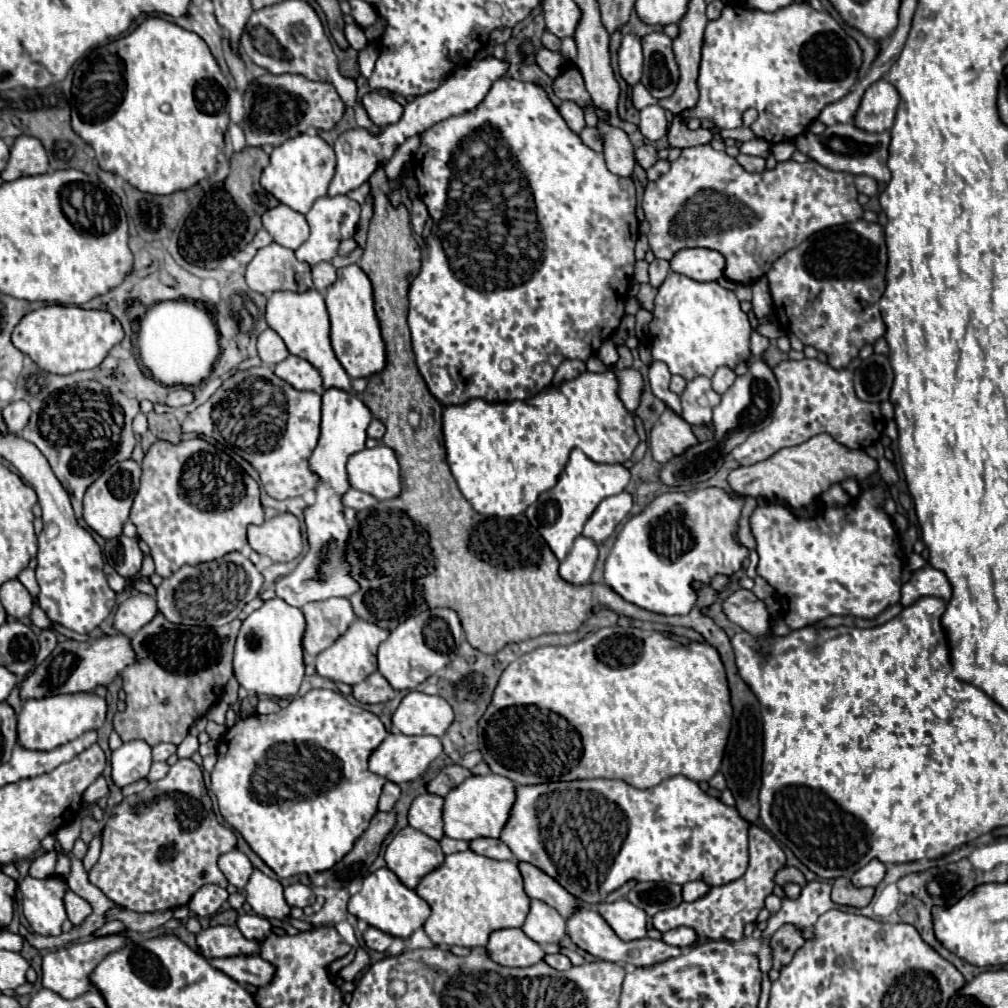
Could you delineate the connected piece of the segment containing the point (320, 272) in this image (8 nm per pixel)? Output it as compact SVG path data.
M319 262L313 266L313 284L317 290L329 288L337 280L337 272L331 262Z

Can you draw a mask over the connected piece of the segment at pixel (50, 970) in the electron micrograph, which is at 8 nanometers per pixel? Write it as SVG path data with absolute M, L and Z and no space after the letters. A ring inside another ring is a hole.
M103 936L103 938L91 938L87 942L77 942L65 948L57 948L51 950L43 956L43 986L57 992L61 998L73 1000L75 996L85 994L87 990L91 990L89 986L89 974L93 972L93 968L109 954L119 950L125 944L123 936Z

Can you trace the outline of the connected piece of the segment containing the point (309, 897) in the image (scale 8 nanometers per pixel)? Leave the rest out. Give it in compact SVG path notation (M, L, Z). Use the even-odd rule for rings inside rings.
M291 884L285 888L285 900L289 906L299 906L299 908L305 908L305 906L311 906L315 902L315 894L309 886L303 886L303 884Z

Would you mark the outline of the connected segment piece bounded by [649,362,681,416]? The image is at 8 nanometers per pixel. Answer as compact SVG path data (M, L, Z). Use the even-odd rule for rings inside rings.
M653 362L649 368L649 384L653 394L665 402L667 408L671 408L677 416L681 416L681 400L675 392L669 390L669 382L671 382L671 374L669 368L663 362Z

